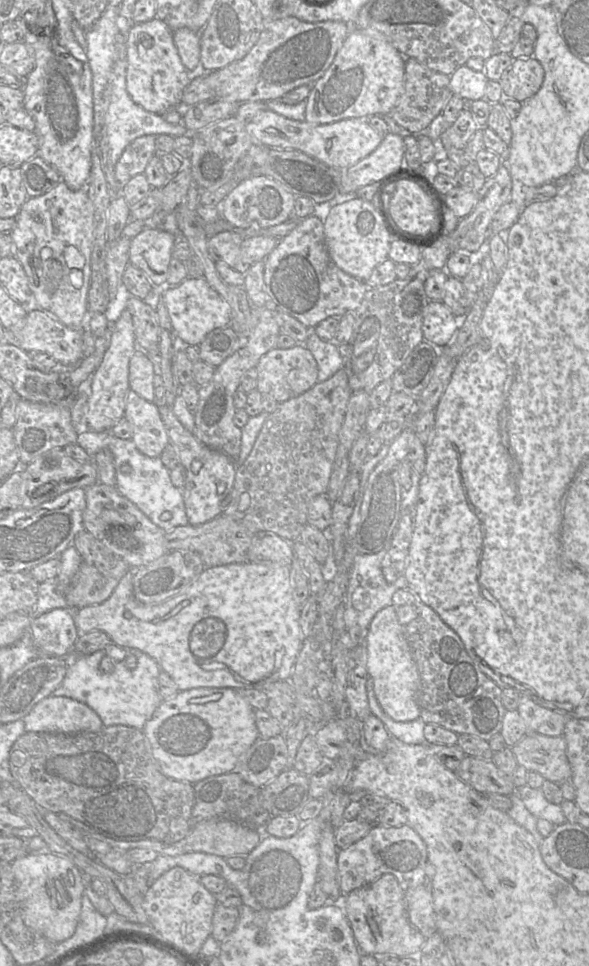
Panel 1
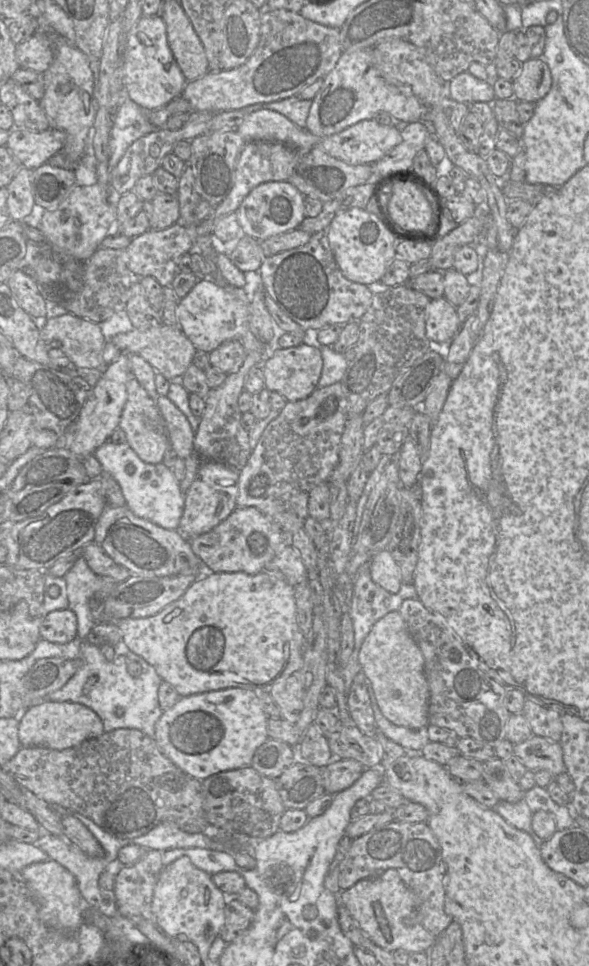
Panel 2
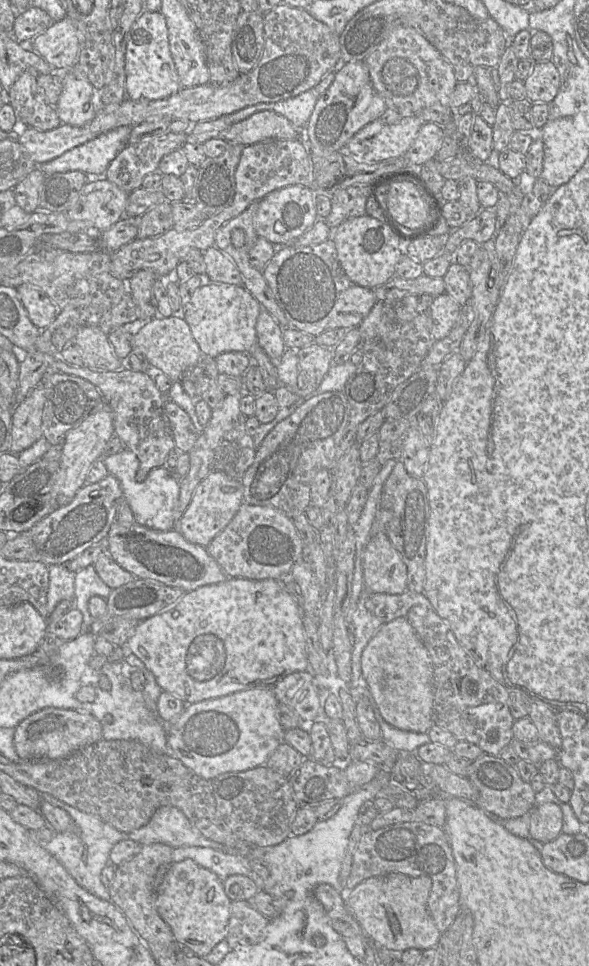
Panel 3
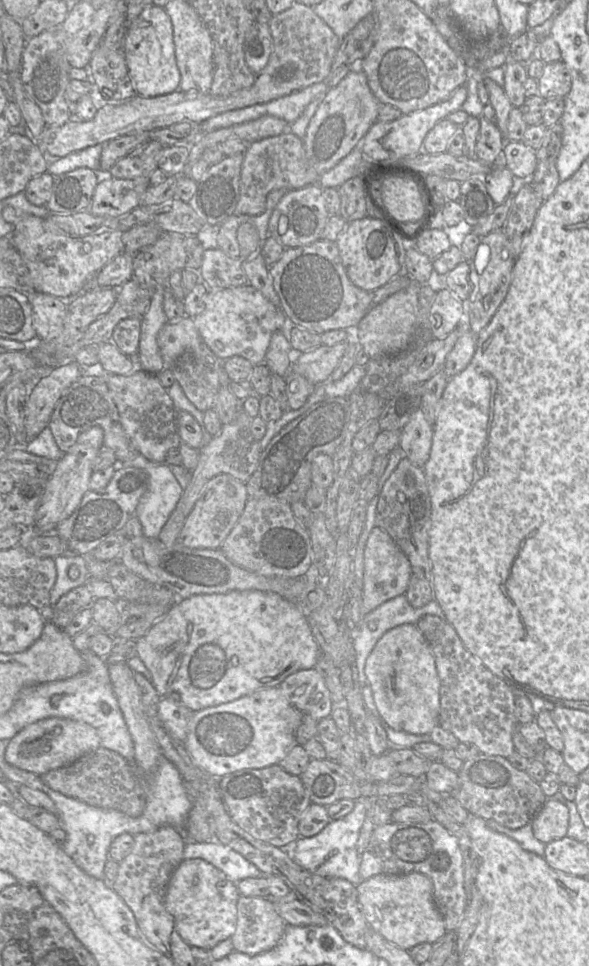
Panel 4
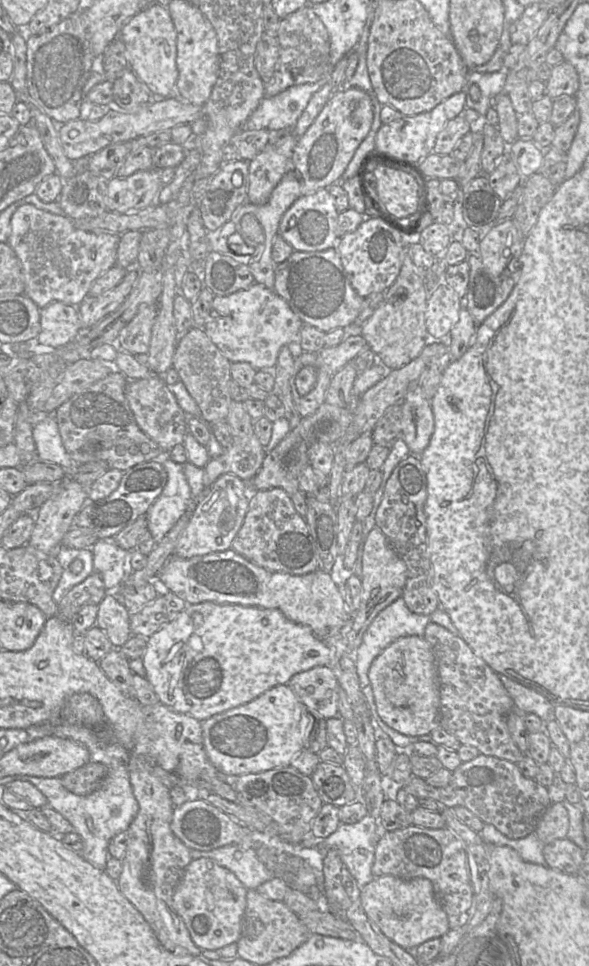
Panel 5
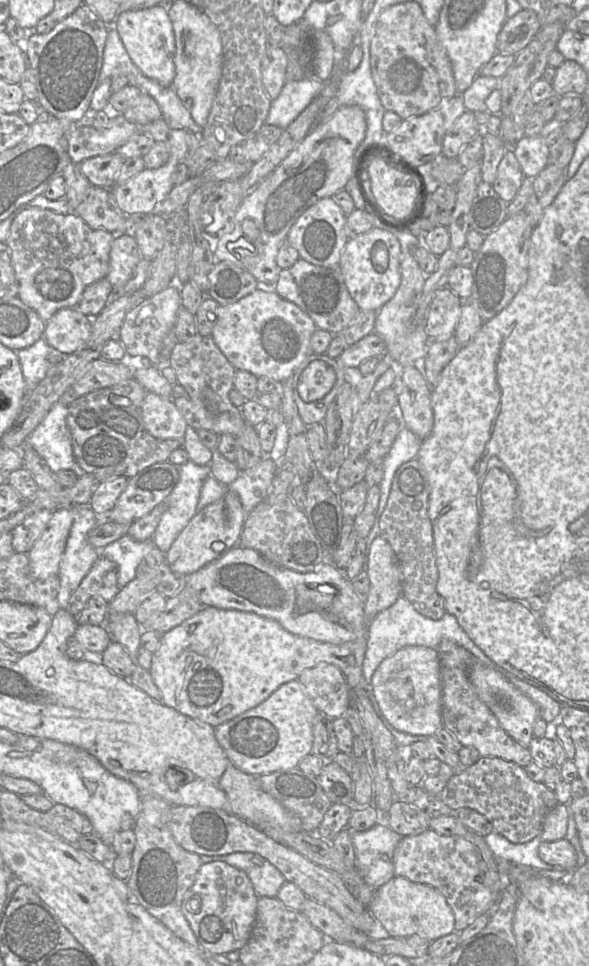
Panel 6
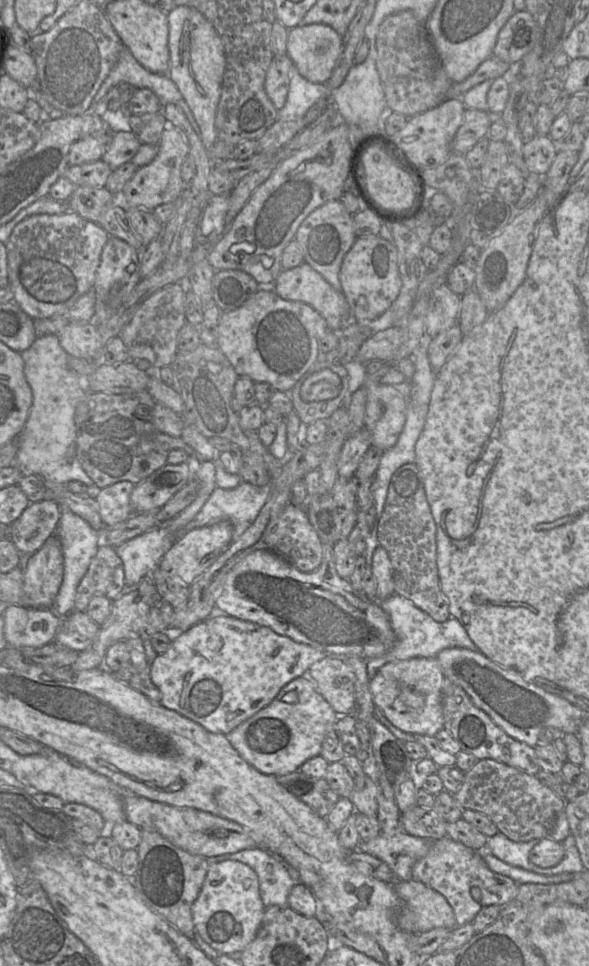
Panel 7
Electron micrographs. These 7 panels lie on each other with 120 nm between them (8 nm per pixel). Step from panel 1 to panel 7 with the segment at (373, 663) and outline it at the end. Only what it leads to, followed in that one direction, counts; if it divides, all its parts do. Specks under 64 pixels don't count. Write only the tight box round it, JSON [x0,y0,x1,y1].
[370,657,444,736]

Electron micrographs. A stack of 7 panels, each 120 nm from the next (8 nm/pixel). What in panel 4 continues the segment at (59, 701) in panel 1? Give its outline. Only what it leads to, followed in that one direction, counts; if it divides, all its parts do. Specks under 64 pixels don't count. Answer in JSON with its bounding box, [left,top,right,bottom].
[4,717,100,776]

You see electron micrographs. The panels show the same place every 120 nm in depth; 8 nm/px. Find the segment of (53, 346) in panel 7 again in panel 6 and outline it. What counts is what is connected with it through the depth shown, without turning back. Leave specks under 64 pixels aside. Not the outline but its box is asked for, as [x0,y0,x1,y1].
[15,337,86,477]

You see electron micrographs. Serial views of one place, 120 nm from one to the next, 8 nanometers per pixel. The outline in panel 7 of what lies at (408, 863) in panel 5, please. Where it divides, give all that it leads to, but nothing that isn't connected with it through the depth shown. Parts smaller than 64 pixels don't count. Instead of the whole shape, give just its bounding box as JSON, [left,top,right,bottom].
[412,836,519,926]

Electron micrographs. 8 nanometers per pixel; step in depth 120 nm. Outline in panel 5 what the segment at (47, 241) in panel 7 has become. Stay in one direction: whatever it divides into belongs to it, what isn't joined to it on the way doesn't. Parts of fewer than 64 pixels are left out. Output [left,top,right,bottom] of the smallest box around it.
[7,204,120,309]

